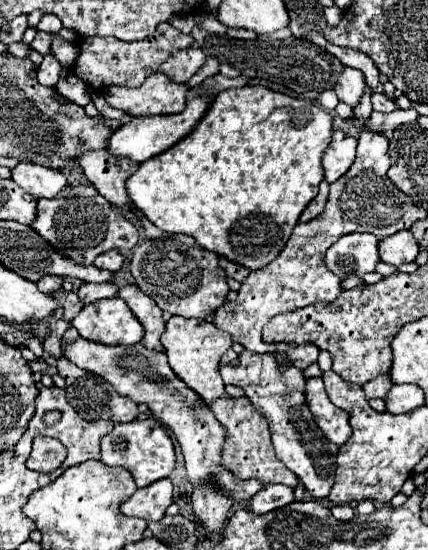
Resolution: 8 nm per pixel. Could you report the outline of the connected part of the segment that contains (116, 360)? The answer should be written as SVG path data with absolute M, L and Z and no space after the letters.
M75 338L67 342L63 350L65 358L73 362L75 366L89 370L117 388L121 396L127 396L135 400L137 404L147 404L149 410L157 420L167 424L173 434L179 440L179 446L185 456L185 470L187 476L193 484L197 482L213 482L219 484L221 488L229 490L229 494L235 496L235 502L247 502L261 486L261 480L245 480L237 482L233 474L229 474L219 462L221 462L221 444L225 442L225 428L213 418L211 410L205 408L205 402L193 394L171 370L167 364L167 356L155 350L147 350L141 344L131 344L131 346L105 346L105 344L95 344L85 338Z

